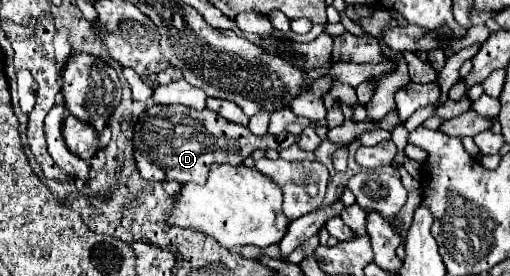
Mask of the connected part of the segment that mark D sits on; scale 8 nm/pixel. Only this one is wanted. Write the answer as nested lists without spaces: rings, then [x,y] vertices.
[[[150,106],[134,126],[134,160],[144,180],[174,180],[174,182],[196,182],[204,184],[208,178],[210,164],[228,162],[242,164],[252,150],[284,150],[296,142],[296,136],[288,132],[256,136],[246,126],[232,124],[220,118],[216,112],[196,112],[186,106]]]

